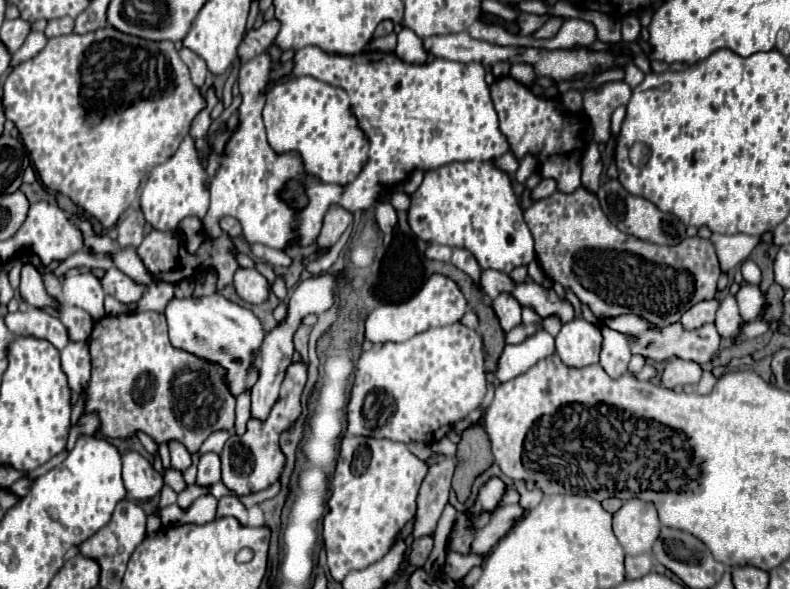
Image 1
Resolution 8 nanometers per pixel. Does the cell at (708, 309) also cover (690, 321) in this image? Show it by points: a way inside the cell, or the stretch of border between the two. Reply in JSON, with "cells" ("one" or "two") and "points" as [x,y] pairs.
{"cells":"one","points":[[697,311]]}

